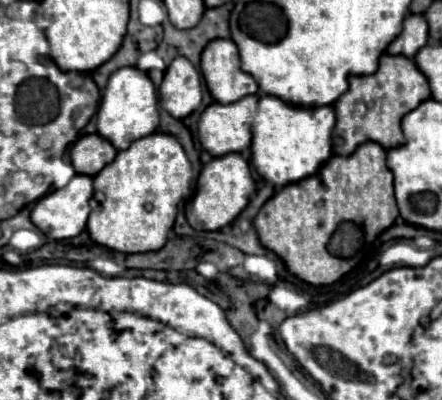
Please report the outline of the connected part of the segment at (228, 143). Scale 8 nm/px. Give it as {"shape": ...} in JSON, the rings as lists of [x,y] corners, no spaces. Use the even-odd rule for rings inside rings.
{"shape":[[[247,95],[235,103],[221,105],[211,103],[201,119],[199,119],[199,141],[205,151],[209,151],[213,157],[223,157],[227,153],[241,153],[251,145],[251,123],[257,109],[257,95]]]}

